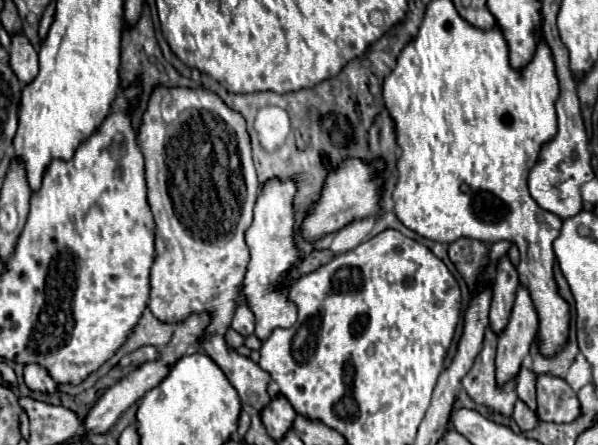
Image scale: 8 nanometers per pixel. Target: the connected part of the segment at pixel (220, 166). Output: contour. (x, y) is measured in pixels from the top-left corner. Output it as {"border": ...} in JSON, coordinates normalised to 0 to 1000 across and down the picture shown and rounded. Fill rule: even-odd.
{"border":[[[264,196],[258,200],[254,218],[251,218],[251,231],[247,231],[247,249],[241,254],[237,263],[237,281],[234,281],[234,299],[231,299],[231,321],[237,330],[237,348],[241,348],[241,366],[244,366],[244,420],[247,420],[247,461],[251,461],[251,474],[254,474],[254,488],[258,488],[258,591],[254,591],[254,613],[251,613],[251,681],[247,690],[254,694],[254,703],[271,717],[271,721],[308,721],[318,703],[338,703],[338,699],[351,699],[355,703],[355,721],[344,739],[348,748],[348,762],[341,771],[341,789],[368,820],[368,829],[378,838],[381,856],[388,861],[388,870],[398,879],[398,892],[401,892],[401,906],[405,910],[415,910],[421,919],[428,919],[431,928],[452,910],[455,892],[448,888],[448,856],[452,856],[452,843],[445,834],[438,834],[425,811],[418,811],[415,802],[401,802],[395,789],[388,789],[378,766],[375,766],[375,748],[378,739],[385,735],[385,721],[388,721],[388,708],[391,708],[391,694],[395,694],[395,667],[398,667],[398,640],[405,636],[408,627],[408,613],[411,613],[411,596],[418,587],[418,573],[415,573],[415,555],[411,555],[411,542],[408,542],[408,524],[415,519],[418,501],[421,501],[421,470],[425,470],[425,456],[428,456],[428,443],[431,443],[431,407],[428,407],[428,380],[425,380],[425,366],[421,366],[421,339],[418,339],[418,308],[415,308],[415,294],[411,294],[411,272],[401,254],[388,249],[361,209],[341,200],[341,196],[331,196],[331,200],[308,200],[308,196],[291,196],[291,200],[274,200],[274,196]],[[274,213],[284,213],[288,227],[284,236],[271,236],[271,222]]]}

